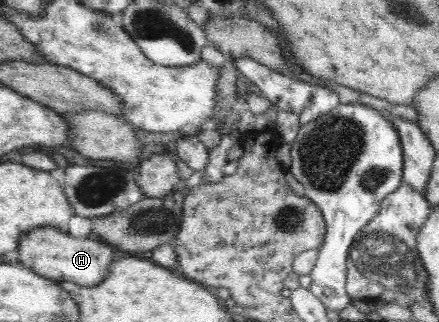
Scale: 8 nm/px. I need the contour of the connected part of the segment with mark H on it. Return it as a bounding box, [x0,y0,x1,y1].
[17,227,116,286]

